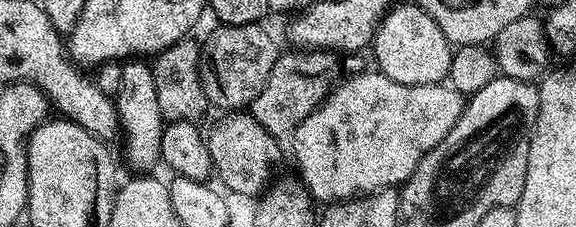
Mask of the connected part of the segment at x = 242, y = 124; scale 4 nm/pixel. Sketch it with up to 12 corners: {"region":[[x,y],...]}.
{"region":[[247,110],[206,131],[215,178],[263,196],[281,140]]}

